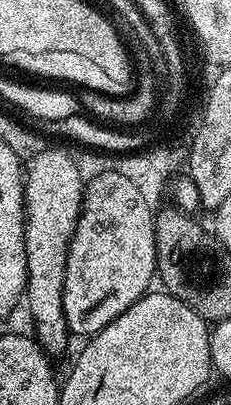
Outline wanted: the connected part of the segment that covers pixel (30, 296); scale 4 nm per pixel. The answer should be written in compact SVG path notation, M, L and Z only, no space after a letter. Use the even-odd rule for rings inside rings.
M45 149L28 158L25 169L25 254L27 277L24 304L29 304L32 332L42 349L50 355L61 353L71 340L69 324L63 311L63 283L67 251L79 223L86 182L82 180L74 154L61 149Z

